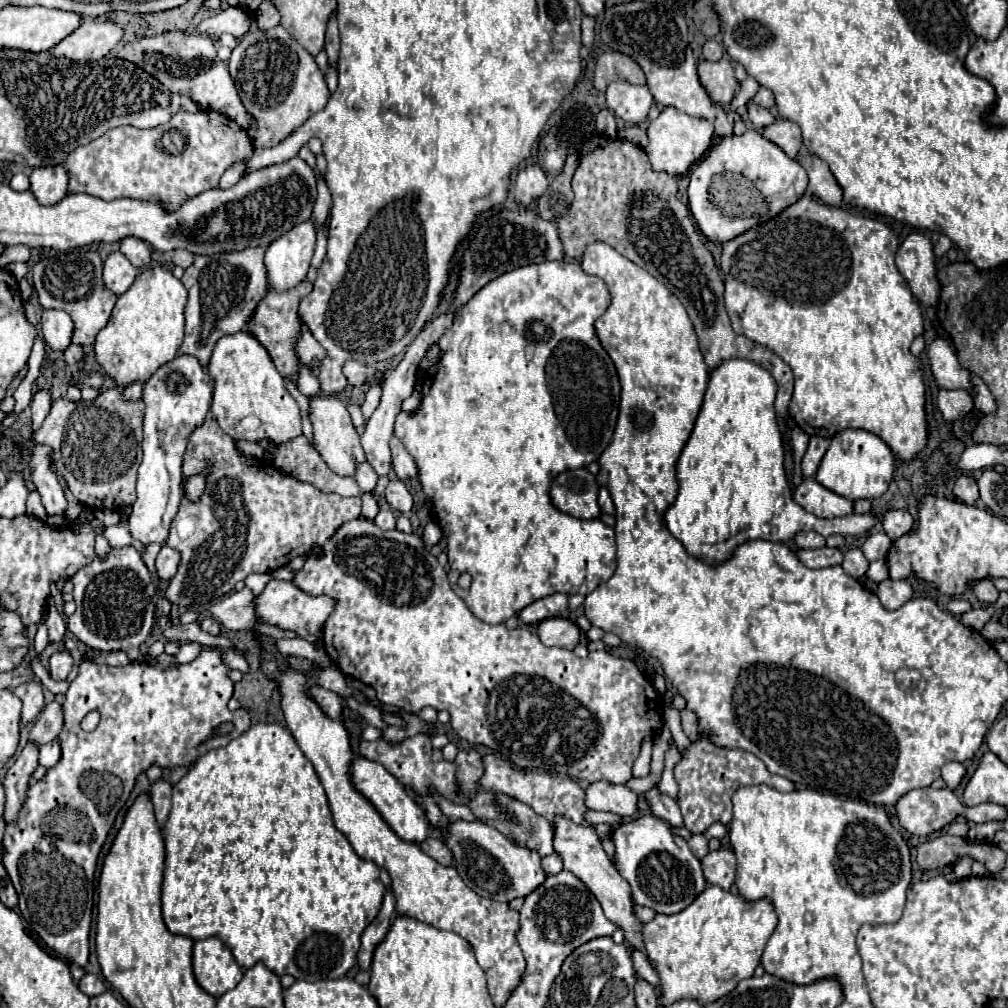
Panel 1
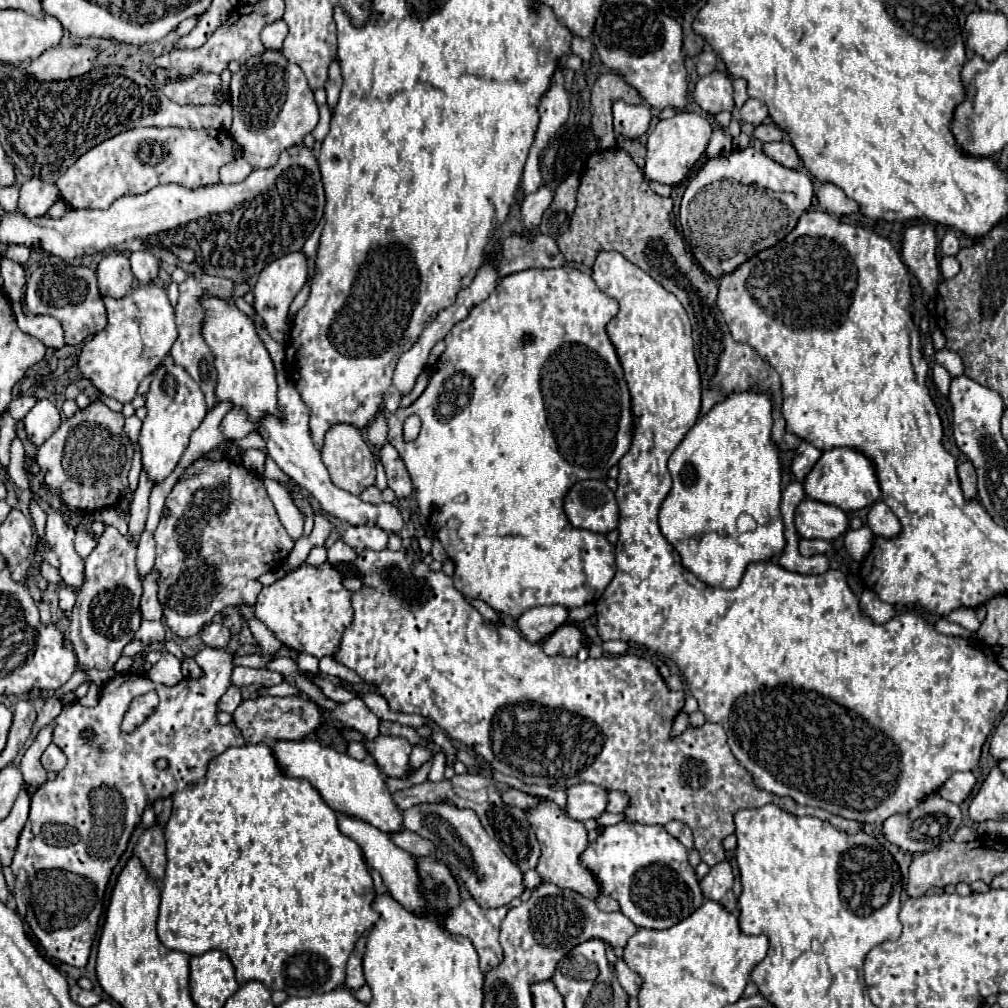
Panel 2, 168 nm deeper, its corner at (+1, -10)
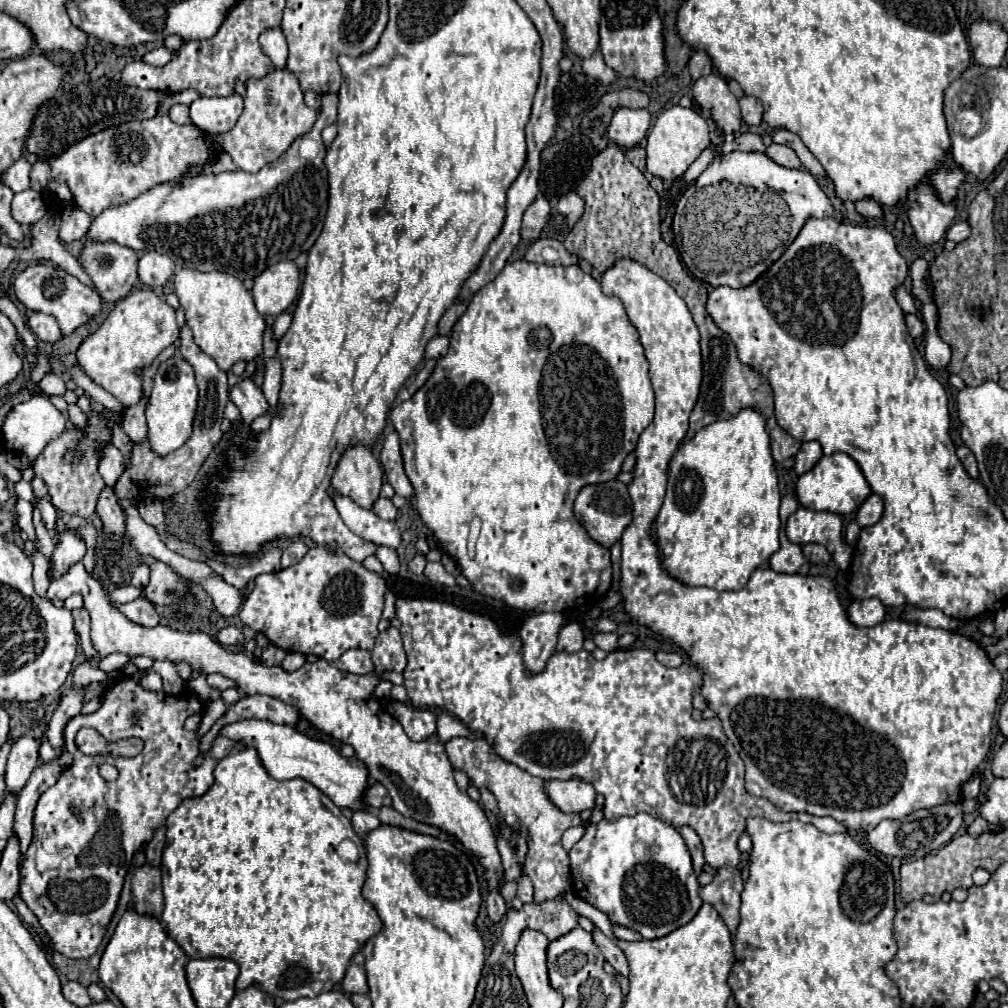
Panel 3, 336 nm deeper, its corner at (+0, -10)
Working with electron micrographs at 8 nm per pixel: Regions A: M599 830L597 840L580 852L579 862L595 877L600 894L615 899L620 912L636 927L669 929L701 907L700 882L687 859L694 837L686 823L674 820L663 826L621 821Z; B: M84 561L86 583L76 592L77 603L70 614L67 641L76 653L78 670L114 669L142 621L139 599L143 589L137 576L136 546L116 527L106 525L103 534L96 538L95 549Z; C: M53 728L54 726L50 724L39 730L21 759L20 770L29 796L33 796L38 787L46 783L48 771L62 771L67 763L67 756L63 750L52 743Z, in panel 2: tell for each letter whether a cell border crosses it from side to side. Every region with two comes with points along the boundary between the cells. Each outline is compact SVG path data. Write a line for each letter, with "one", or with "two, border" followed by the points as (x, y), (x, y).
A: two, border (664, 825), (676, 838), (687, 852)
B: one
C: two, border (51, 741), (40, 756), (40, 762), (47, 772)

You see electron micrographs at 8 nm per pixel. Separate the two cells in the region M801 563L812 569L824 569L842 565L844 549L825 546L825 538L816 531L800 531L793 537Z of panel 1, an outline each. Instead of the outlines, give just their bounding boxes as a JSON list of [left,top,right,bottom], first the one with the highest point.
[[792,531,825,549],[797,547,845,569]]

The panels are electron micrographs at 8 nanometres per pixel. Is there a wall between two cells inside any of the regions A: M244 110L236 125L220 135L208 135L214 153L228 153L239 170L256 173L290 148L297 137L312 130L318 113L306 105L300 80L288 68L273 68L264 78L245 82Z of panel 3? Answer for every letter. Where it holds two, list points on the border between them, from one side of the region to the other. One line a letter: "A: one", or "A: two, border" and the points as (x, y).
A: one

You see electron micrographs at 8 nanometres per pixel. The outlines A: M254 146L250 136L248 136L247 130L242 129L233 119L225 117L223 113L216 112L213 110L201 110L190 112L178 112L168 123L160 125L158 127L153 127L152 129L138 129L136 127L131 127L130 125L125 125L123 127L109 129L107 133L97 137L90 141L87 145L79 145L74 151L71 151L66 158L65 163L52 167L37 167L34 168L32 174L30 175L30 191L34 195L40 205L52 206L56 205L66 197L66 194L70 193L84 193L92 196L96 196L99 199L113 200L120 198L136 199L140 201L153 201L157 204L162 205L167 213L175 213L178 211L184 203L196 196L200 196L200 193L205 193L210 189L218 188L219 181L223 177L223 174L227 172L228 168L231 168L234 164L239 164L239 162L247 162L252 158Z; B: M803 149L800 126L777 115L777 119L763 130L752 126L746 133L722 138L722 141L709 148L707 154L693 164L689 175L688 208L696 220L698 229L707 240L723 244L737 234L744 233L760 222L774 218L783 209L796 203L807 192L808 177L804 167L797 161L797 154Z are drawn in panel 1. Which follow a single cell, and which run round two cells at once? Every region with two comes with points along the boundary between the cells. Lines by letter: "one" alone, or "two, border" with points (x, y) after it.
A: two, border (65, 163), (68, 176), (68, 193)
B: two, border (761, 131), (765, 138), (777, 144), (792, 158), (796, 158)

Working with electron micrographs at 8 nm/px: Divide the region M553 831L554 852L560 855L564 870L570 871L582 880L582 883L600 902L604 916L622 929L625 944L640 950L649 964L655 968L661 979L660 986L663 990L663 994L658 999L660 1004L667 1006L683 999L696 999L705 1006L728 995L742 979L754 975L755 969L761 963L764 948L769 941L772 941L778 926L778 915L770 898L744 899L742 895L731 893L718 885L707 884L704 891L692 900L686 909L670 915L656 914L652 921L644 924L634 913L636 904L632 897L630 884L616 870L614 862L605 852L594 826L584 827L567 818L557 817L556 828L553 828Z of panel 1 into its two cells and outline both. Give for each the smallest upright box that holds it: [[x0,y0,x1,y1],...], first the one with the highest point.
[[553,817,655,967],[643,884,778,1006]]

